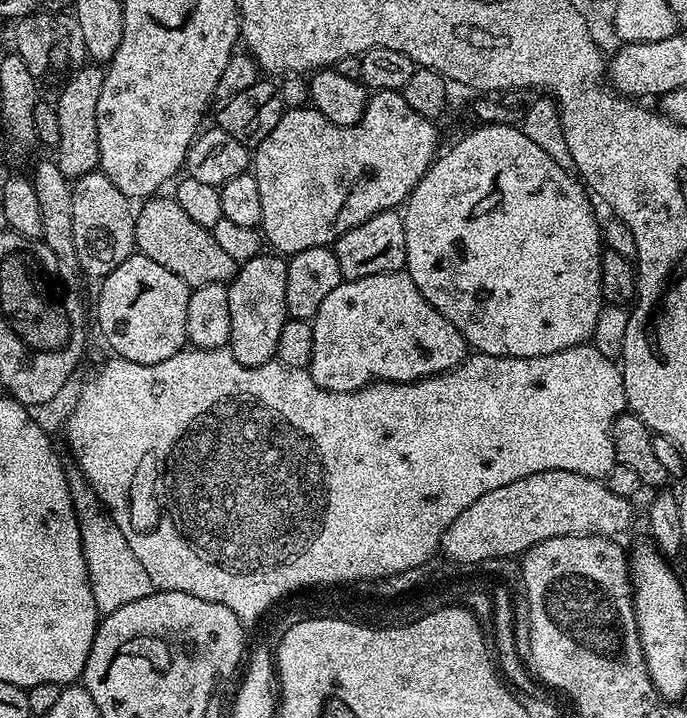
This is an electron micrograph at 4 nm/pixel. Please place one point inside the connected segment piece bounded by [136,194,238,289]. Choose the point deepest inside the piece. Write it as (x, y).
(164, 233)

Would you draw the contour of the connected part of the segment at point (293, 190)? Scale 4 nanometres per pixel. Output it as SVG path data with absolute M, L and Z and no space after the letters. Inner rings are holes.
M400 90L373 91L362 118L354 126L338 126L311 106L284 111L278 126L254 148L254 175L262 198L259 229L267 247L288 258L302 250L327 248L335 245L346 230L366 222L366 218L399 209L438 155L436 128L432 124L435 123L429 117L418 114L406 103Z

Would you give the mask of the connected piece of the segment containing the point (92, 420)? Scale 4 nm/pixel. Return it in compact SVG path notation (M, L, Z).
M591 343L579 344L573 348L567 348L554 354L545 356L535 356L534 358L518 358L517 356L486 356L483 354L469 355L468 359L463 360L456 368L451 368L449 372L441 372L438 376L425 376L423 380L413 380L410 384L391 384L389 380L373 382L359 388L353 392L331 392L325 388L319 388L314 382L311 371L303 368L287 368L279 360L273 358L266 361L257 368L247 368L234 358L232 353L219 348L193 348L189 347L183 352L174 354L174 358L166 358L166 362L157 364L135 364L129 360L111 358L84 385L80 388L80 397L76 400L76 405L72 408L72 413L68 416L68 448L72 451L72 456L76 459L79 475L87 480L99 500L104 501L104 507L118 522L118 530L126 537L126 542L130 542L130 550L138 557L138 562L142 562L142 567L146 569L146 574L150 574L150 582L153 589L161 592L181 592L182 594L194 594L194 598L206 598L206 602L218 602L226 606L240 620L256 616L256 611L264 608L264 603L272 600L274 594L286 591L290 585L297 584L300 580L310 578L336 578L339 585L343 585L348 580L366 580L373 582L382 579L384 576L398 574L400 571L410 570L412 567L421 567L423 563L433 559L440 548L440 540L446 534L450 522L470 506L470 502L478 502L482 494L490 494L490 490L498 490L498 486L510 486L510 482L518 482L518 478L526 478L530 474L538 474L546 470L570 470L574 474L582 474L589 478L607 477L609 470L616 465L616 455L614 454L614 442L612 441L612 424L616 417L627 409L628 399L624 393L624 374L621 365L615 359L600 354Z

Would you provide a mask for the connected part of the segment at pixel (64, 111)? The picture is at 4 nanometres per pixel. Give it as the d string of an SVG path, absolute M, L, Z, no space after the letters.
M80 66L75 69L73 76L64 84L60 97L54 100L58 114L58 127L61 135L58 146L54 149L54 159L58 170L74 182L79 176L99 169L100 155L98 154L98 94L102 94L102 82L105 69L100 66Z

